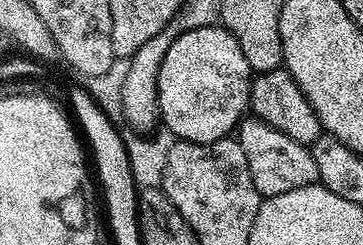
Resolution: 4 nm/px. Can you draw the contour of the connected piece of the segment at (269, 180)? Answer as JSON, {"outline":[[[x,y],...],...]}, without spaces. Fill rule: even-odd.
{"outline":[[[242,118],[236,128],[235,138],[247,156],[247,169],[251,169],[251,181],[255,181],[255,189],[263,197],[291,193],[291,189],[312,187],[318,182],[312,150],[299,141],[291,141],[287,133],[275,129],[261,118]]]}

